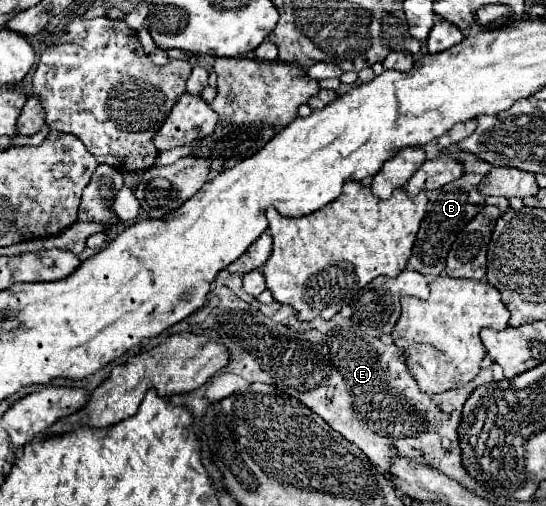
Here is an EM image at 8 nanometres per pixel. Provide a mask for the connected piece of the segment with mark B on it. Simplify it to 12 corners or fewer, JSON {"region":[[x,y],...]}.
{"region":[[459,153],[463,177],[429,193],[409,267],[443,273],[455,235],[485,207],[491,165]]}

